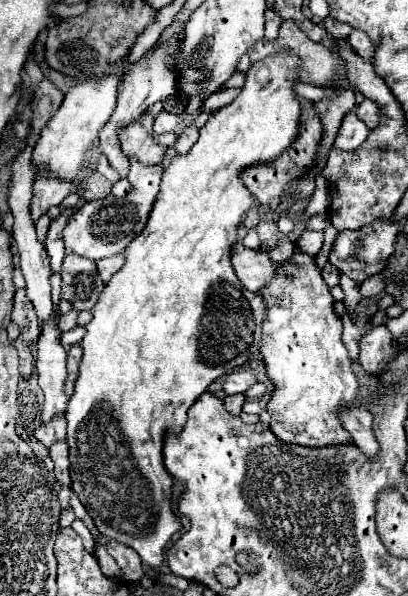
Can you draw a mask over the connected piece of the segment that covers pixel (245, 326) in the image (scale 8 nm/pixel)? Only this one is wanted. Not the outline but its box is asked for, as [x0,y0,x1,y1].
[66,52,300,568]

